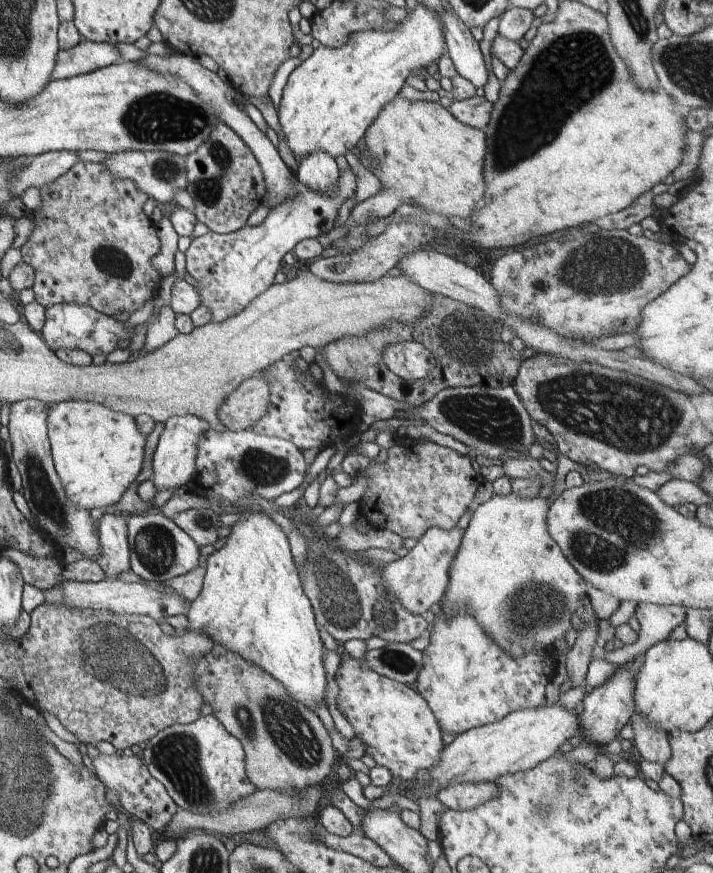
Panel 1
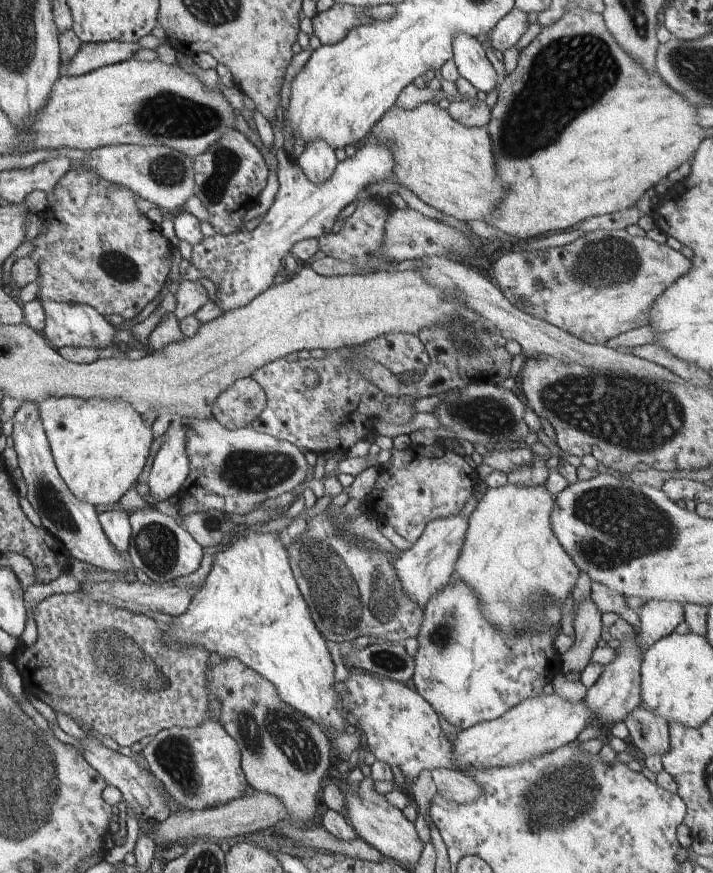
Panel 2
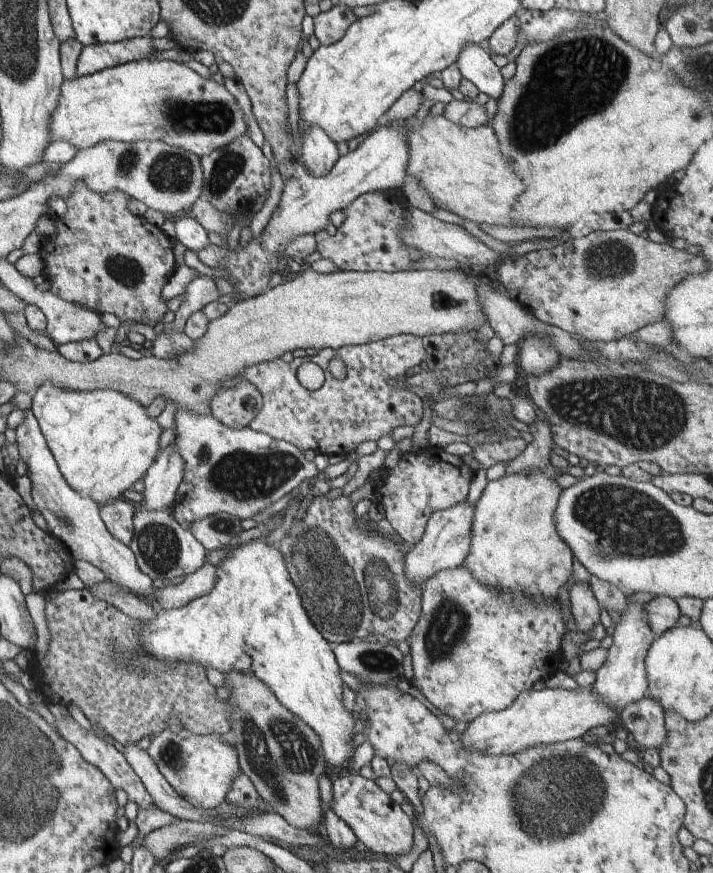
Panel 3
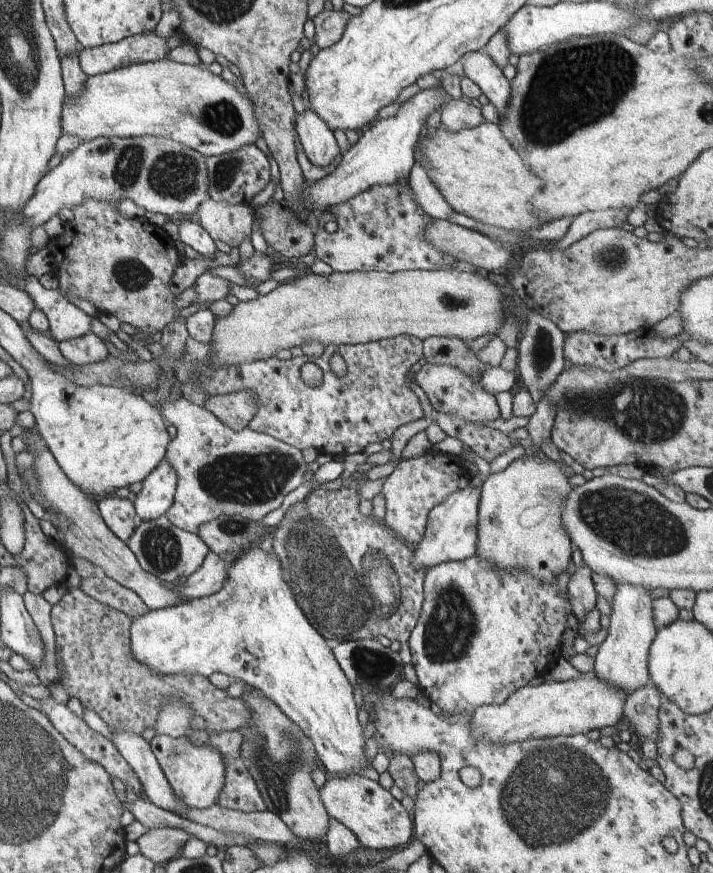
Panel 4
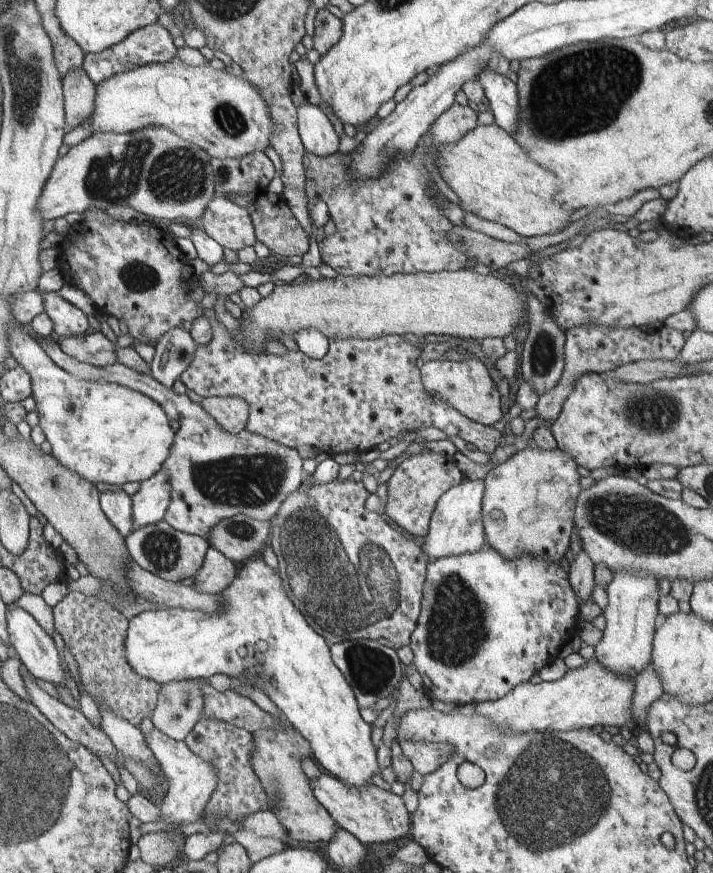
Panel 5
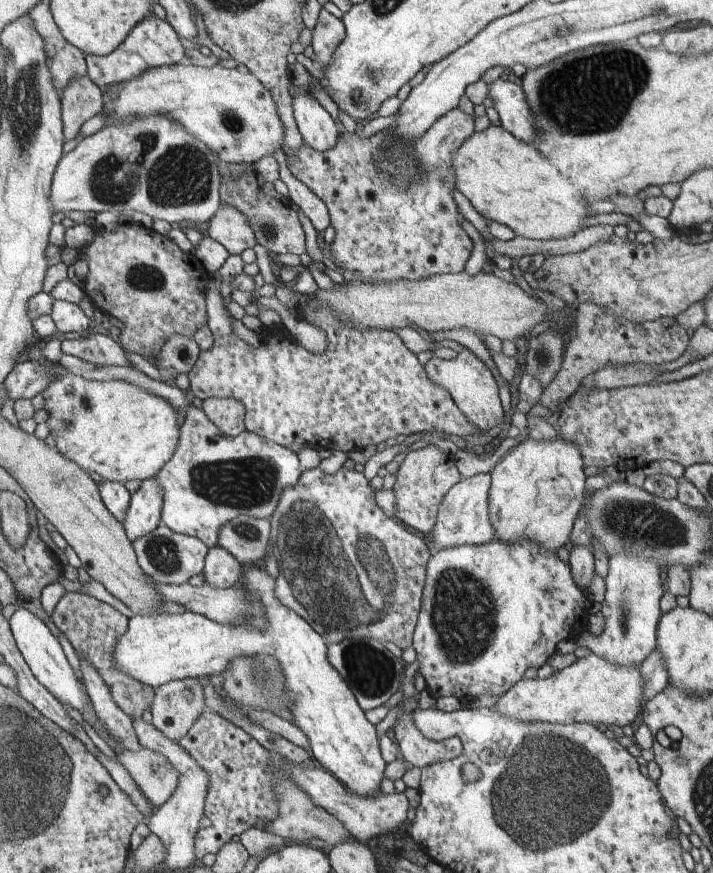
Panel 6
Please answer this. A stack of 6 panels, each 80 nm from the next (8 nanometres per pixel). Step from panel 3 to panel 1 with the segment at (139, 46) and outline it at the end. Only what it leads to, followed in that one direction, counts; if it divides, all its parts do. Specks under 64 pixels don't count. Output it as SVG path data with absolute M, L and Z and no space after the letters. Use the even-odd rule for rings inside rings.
M82 41L70 50L62 50L57 58L53 80L75 78L94 70L118 64L121 54L115 43Z

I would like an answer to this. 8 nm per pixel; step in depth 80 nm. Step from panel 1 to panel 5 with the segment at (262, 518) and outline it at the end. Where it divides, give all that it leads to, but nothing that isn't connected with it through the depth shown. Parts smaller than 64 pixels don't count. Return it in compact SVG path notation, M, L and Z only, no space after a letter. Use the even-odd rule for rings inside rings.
M258 554L238 565L235 579L219 594L219 613L172 607L135 615L130 619L129 636L125 640L125 659L136 674L155 680L159 685L172 681L208 679L222 673L235 681L260 688L282 710L287 722L308 739L311 752L322 768L346 784L358 788L368 785L372 782L372 775L380 773L370 724L362 719L354 691L334 664L325 638L314 632L304 615L294 606L282 576ZM242 658L256 658L258 662L254 666L244 666Z

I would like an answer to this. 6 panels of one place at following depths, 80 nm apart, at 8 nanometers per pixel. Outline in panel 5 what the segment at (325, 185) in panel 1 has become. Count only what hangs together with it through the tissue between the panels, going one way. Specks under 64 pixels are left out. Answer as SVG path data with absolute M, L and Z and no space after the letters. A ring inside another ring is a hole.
M309 103L298 107L297 127L306 153L319 157L338 153L338 134L320 107Z

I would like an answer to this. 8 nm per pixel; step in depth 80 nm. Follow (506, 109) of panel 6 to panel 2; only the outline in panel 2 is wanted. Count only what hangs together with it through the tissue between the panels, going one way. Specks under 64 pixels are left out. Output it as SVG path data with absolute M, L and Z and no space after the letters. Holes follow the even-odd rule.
M456 34L454 42L454 64L458 67L460 77L470 82L477 91L498 92L499 78L487 58L482 44L470 34Z

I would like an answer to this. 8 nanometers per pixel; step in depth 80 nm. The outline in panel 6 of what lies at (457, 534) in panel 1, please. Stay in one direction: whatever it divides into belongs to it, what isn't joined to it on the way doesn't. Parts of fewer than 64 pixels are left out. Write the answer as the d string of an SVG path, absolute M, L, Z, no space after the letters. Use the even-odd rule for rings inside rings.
M479 474L458 481L444 495L440 503L436 522L432 527L433 550L444 550L462 545L481 545L494 540L495 532L489 519L489 474Z

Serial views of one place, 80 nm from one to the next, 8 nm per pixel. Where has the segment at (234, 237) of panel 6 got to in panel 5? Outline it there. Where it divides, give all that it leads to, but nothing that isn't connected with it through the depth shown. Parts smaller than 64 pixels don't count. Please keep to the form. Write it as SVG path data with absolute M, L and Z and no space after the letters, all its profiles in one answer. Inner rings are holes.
M214 196L214 199L208 204L208 210L201 216L199 225L224 248L230 248L236 252L245 246L253 246L257 235L250 213L239 204L236 204L230 198Z

